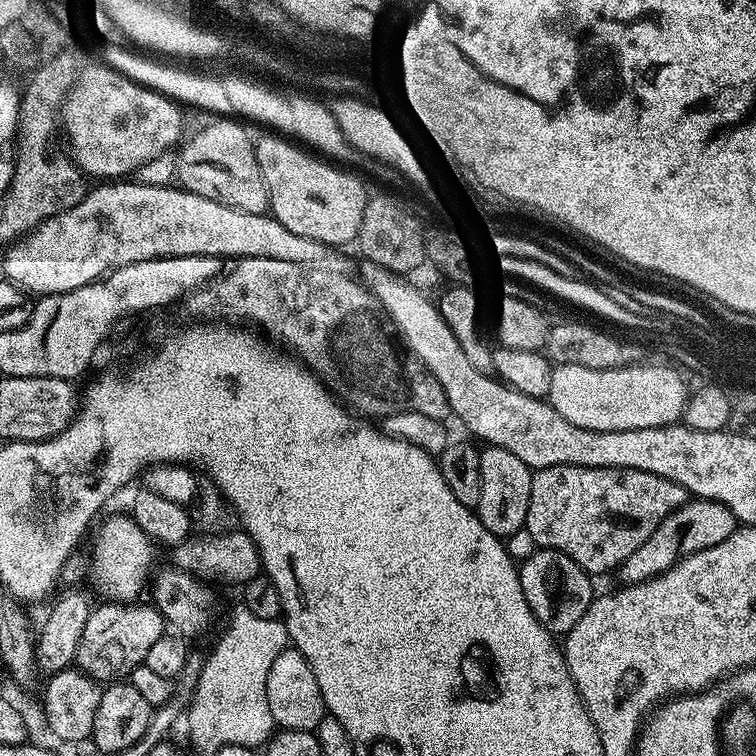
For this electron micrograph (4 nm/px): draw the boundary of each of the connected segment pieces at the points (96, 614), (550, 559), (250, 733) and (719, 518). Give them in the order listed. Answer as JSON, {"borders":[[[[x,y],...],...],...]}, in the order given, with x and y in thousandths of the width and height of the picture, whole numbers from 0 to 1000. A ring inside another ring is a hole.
{"borders":[[[[147,796],[123,803],[114,828],[108,832],[108,849],[103,849],[99,877],[104,888],[115,890],[128,902],[153,902],[187,882],[198,854],[220,839],[220,821],[200,798]]],[[[709,725],[694,738],[693,746],[687,747],[690,786],[696,786],[696,796],[701,807],[717,823],[724,836],[731,839],[750,839],[762,827],[765,817],[775,812],[783,800],[784,763],[767,753],[749,733],[726,725]]],[[[313,802],[307,810],[307,816],[302,820],[302,832],[291,841],[291,848],[280,857],[280,864],[274,864],[270,880],[267,881],[267,892],[262,897],[259,910],[254,914],[254,925],[246,938],[246,952],[249,947],[249,963],[254,967],[254,976],[267,993],[275,997],[284,996],[287,989],[298,989],[299,987],[320,987],[321,989],[343,991],[341,987],[353,985],[354,980],[362,972],[362,959],[360,956],[360,946],[357,944],[357,929],[352,929],[352,896],[357,893],[357,880],[362,877],[362,870],[368,870],[368,865],[373,865],[373,860],[382,856],[381,833],[376,829],[370,820],[358,820],[357,817],[341,817],[341,812],[331,812],[331,807],[321,802]]],[[[911,660],[903,671],[888,677],[870,696],[870,701],[865,701],[865,706],[860,706],[860,712],[854,712],[854,717],[849,717],[849,722],[844,722],[844,728],[839,728],[839,733],[833,733],[833,738],[820,746],[819,771],[832,775],[864,767],[909,735],[917,735],[919,730],[927,730],[939,722],[950,722],[950,717],[960,717],[960,712],[966,712],[975,697],[974,681],[960,668],[947,661]]]]}

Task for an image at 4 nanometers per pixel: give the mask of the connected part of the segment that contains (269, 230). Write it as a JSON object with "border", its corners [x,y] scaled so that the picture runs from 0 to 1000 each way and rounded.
{"border":[[[138,241],[134,249],[127,249],[118,253],[108,262],[108,267],[103,267],[97,275],[89,275],[86,280],[78,280],[74,286],[69,286],[65,291],[58,291],[49,299],[44,307],[38,307],[29,317],[20,319],[9,329],[11,333],[5,339],[5,360],[4,364],[12,372],[20,376],[25,382],[33,388],[41,389],[48,386],[49,393],[70,392],[78,386],[91,386],[103,378],[114,378],[122,374],[123,370],[134,369],[149,360],[152,354],[161,352],[172,352],[177,347],[188,347],[189,344],[208,344],[209,341],[220,341],[221,339],[283,339],[295,341],[295,339],[307,339],[306,341],[316,341],[320,339],[335,339],[336,341],[368,341],[368,347],[394,347],[396,349],[406,349],[409,352],[418,352],[425,348],[423,344],[431,333],[430,324],[423,323],[418,317],[410,315],[399,315],[399,310],[384,310],[384,304],[378,304],[376,299],[369,296],[366,291],[360,290],[354,283],[331,283],[321,280],[313,275],[302,275],[298,270],[283,267],[278,262],[267,262],[262,257],[249,254],[237,246],[214,245],[190,245],[181,241]]]}

